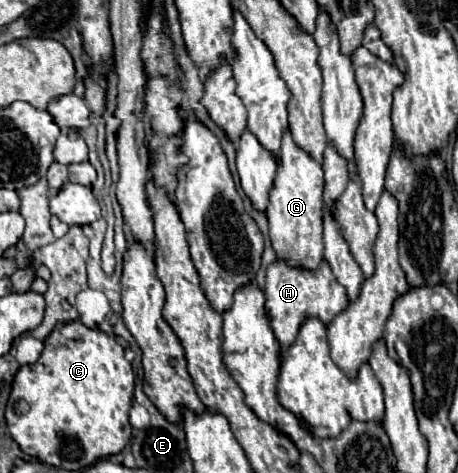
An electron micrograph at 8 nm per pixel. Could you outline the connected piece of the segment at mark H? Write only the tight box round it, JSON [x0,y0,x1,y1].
[264,260,348,350]

